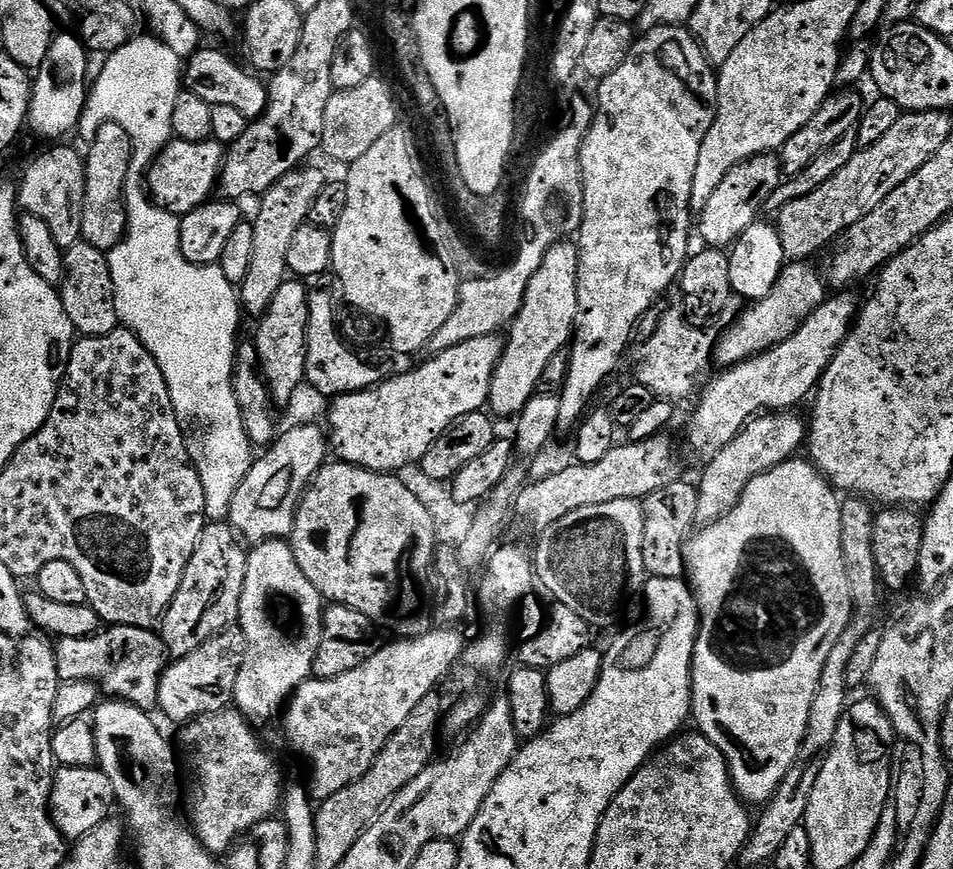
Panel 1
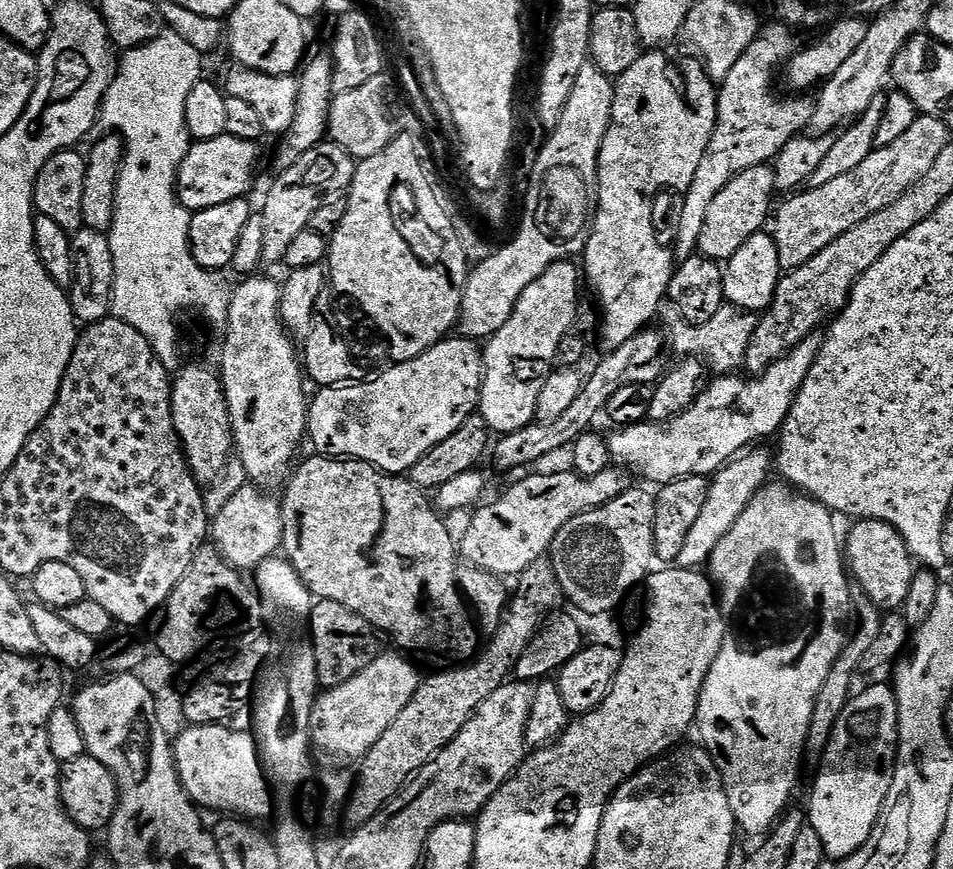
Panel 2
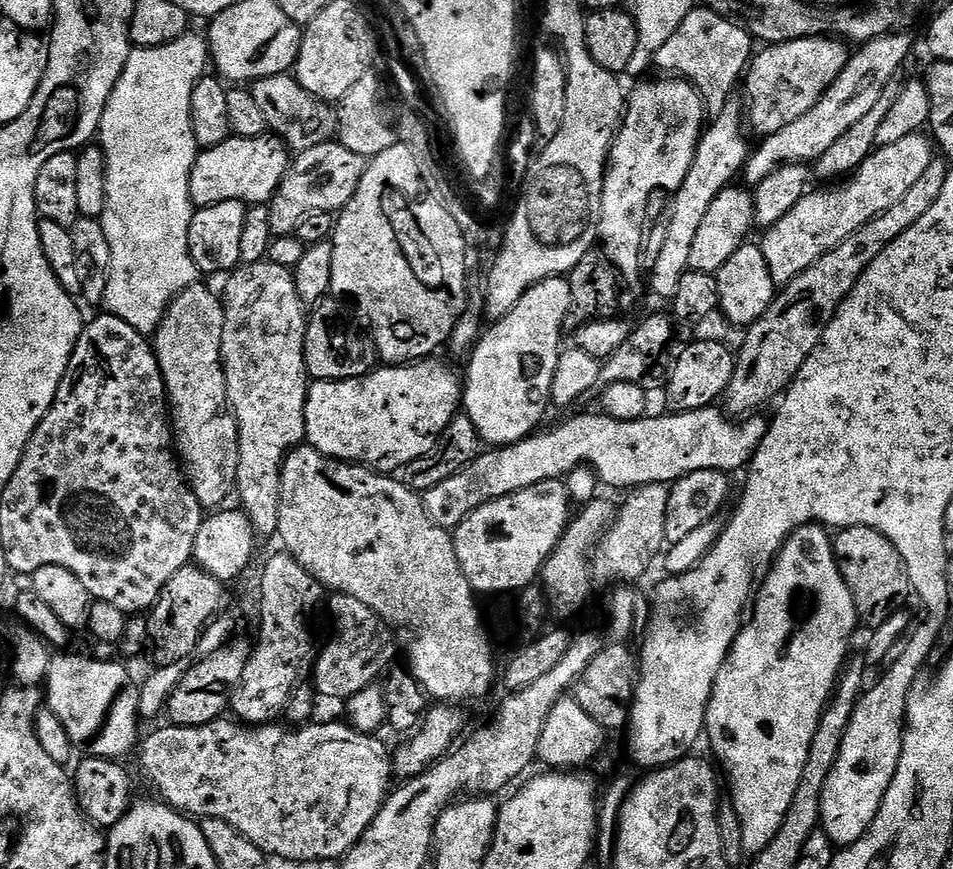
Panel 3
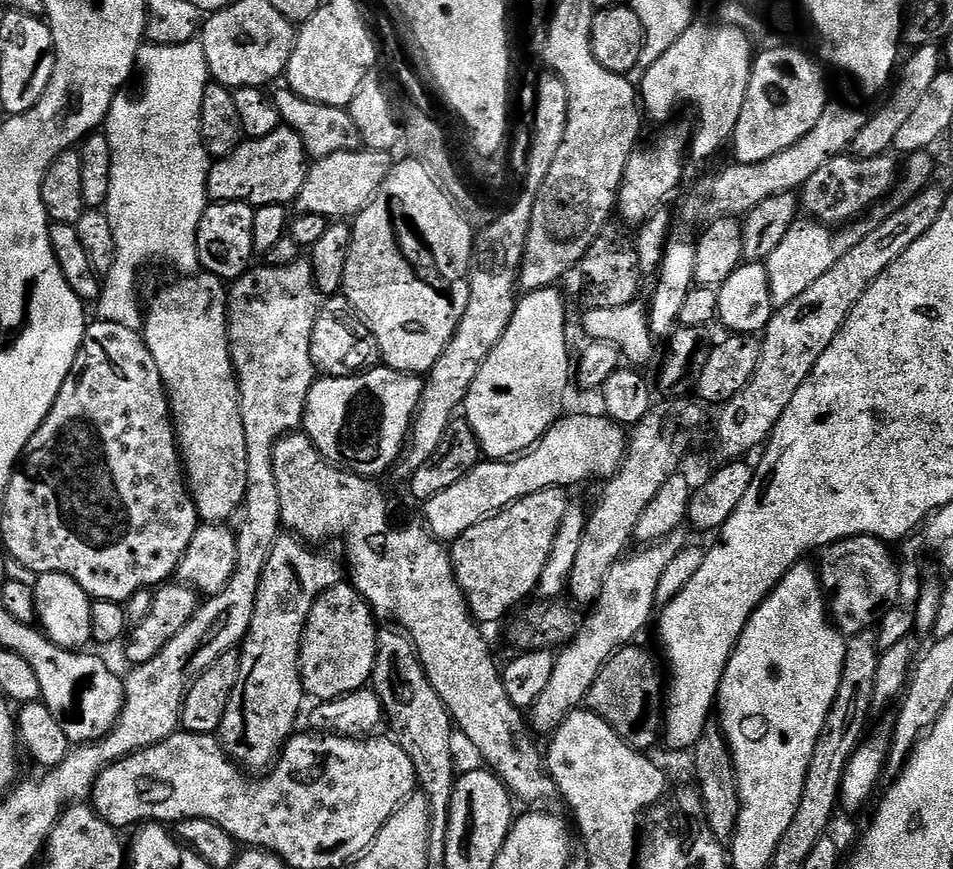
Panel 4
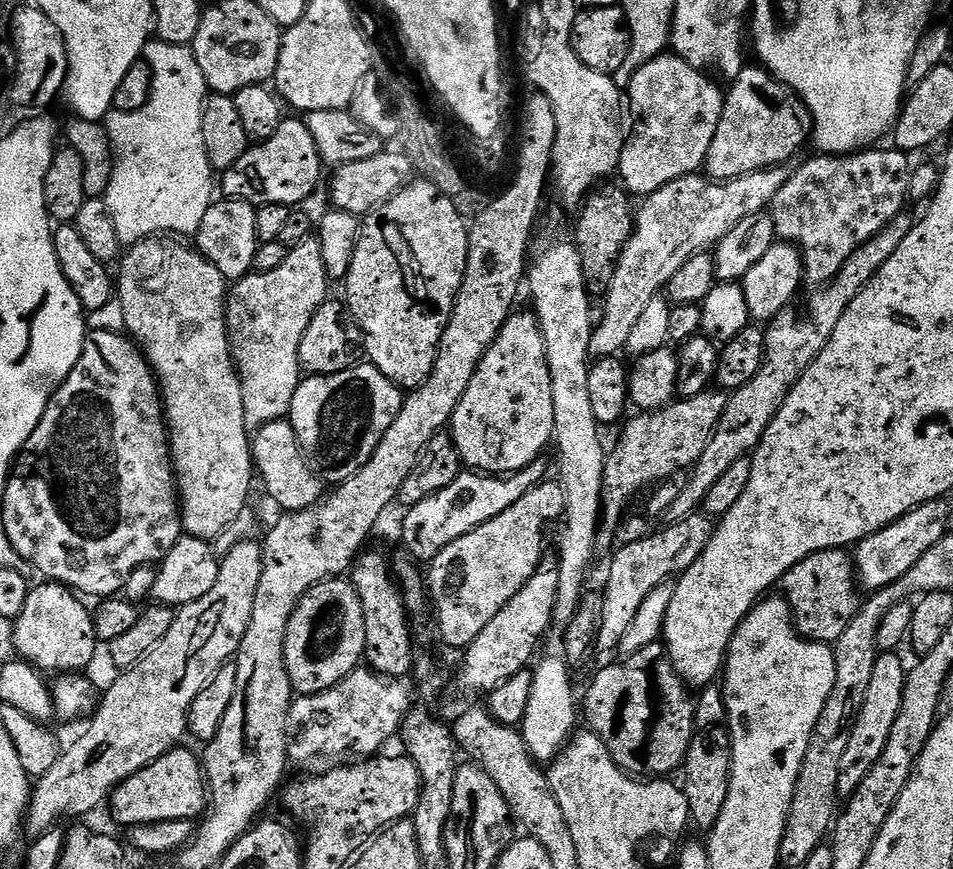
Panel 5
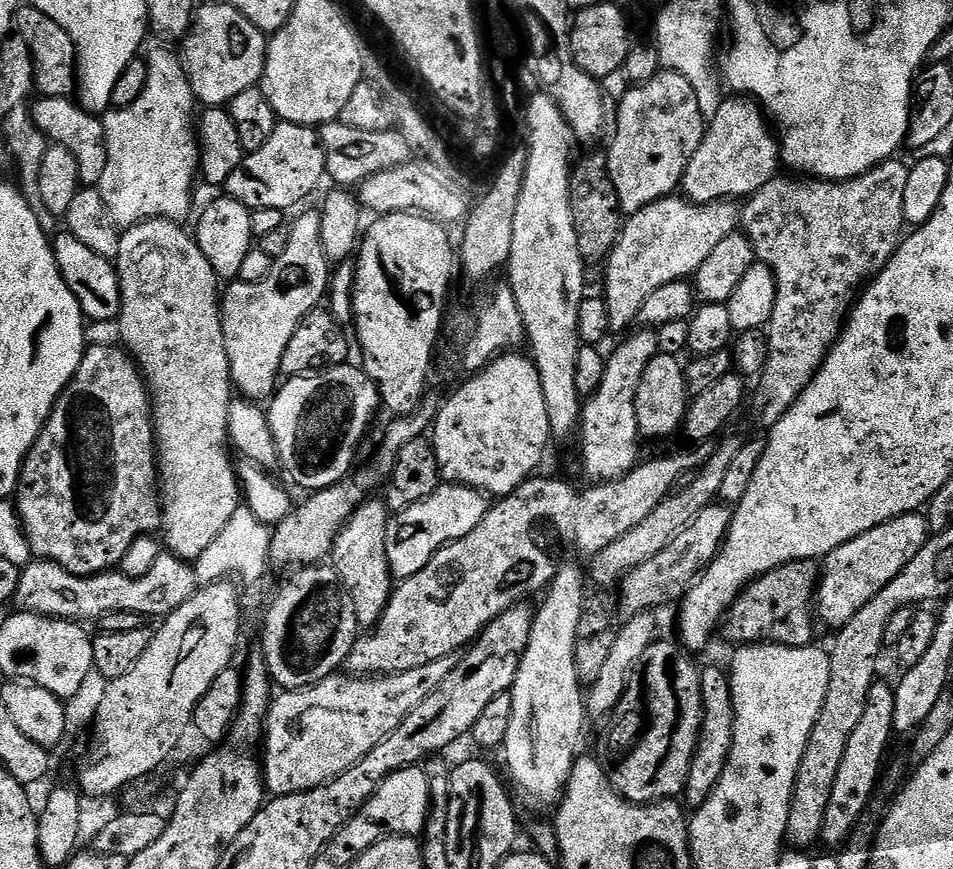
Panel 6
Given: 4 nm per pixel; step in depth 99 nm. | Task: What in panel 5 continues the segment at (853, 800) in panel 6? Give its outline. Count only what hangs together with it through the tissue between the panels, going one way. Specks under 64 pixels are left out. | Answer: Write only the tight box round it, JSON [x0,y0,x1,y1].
[838,652,906,800]

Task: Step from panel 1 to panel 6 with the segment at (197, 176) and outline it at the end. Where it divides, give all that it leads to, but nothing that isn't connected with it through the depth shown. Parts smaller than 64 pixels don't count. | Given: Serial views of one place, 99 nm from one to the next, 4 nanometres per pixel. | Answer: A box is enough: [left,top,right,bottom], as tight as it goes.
[227,122,328,210]

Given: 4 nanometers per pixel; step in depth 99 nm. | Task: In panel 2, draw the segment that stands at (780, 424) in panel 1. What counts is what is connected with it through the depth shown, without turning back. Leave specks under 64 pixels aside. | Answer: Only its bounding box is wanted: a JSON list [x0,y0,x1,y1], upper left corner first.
[676,446,773,569]

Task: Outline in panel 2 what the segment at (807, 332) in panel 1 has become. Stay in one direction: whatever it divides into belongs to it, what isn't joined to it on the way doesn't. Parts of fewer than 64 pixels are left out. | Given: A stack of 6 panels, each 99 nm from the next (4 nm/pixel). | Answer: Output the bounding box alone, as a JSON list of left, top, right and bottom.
[607,335,821,486]

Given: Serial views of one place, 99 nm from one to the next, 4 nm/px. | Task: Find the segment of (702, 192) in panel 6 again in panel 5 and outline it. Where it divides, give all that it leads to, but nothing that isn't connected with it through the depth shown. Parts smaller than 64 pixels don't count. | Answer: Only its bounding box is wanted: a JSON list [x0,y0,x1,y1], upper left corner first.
[706,66,806,181]

